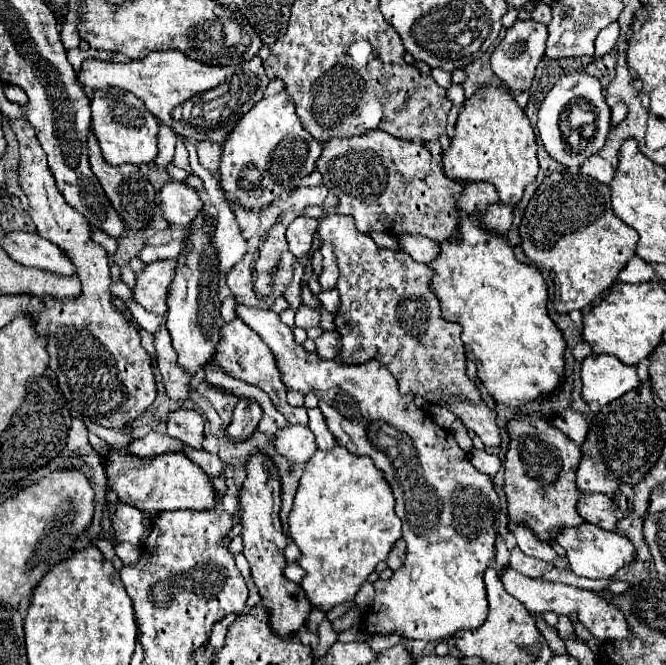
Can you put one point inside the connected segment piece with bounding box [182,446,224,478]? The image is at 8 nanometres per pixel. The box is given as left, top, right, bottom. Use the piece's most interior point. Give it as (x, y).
(210, 463)

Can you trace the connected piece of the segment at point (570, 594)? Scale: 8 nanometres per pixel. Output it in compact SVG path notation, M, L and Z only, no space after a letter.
M508 568L502 574L502 584L508 590L508 594L512 594L516 600L520 600L530 612L536 614L544 614L544 612L556 612L558 616L572 616L576 614L576 618L594 634L594 638L608 642L608 640L624 640L632 636L632 630L628 626L628 620L624 618L624 614L620 614L620 608L616 604L612 604L610 600L588 592L588 590L580 590L576 586L566 586L566 584L554 584L554 582L546 582L546 580L536 580L536 578L526 578L522 574L518 574L516 570Z

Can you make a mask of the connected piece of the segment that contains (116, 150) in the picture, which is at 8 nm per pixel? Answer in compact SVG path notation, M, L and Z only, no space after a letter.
M96 90L92 96L92 132L98 138L108 164L142 164L152 162L158 154L158 120L134 94L120 94L120 90Z

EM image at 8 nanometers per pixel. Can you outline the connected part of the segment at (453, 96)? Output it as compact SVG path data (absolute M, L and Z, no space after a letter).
M452 84L450 88L448 88L448 94L446 94L448 98L450 98L450 102L452 104L456 104L456 106L462 106L464 102L466 102L466 96L464 96L464 88L462 86L458 86L458 84Z

